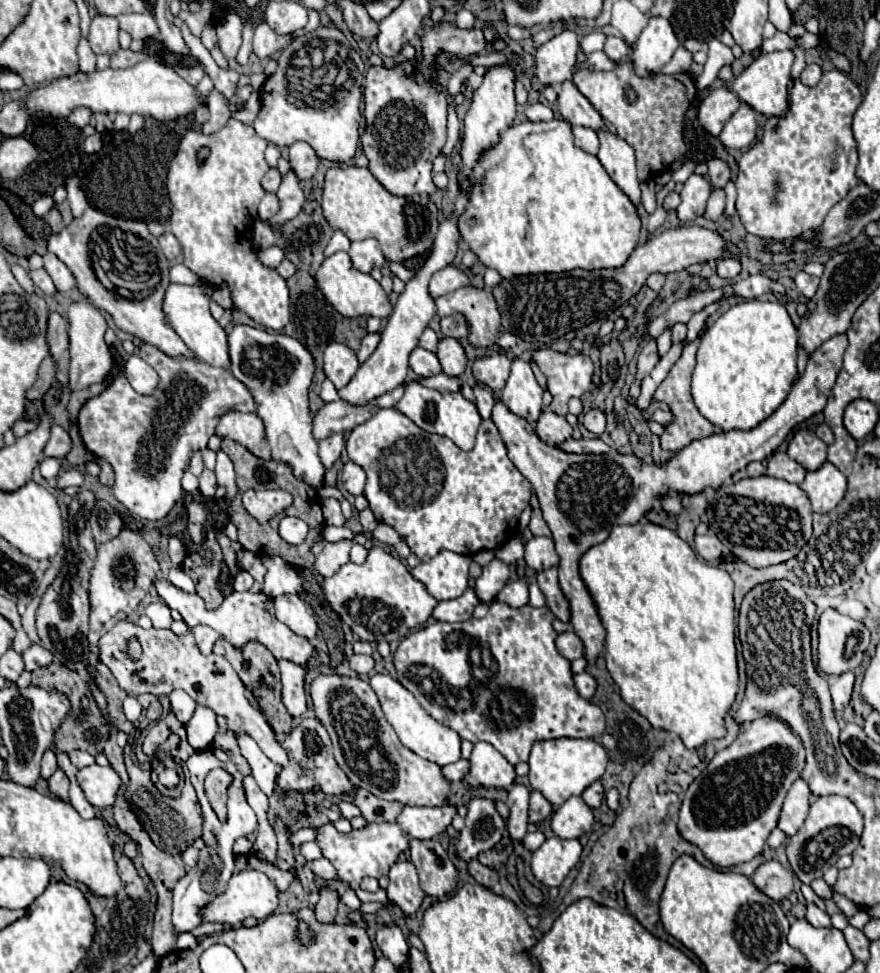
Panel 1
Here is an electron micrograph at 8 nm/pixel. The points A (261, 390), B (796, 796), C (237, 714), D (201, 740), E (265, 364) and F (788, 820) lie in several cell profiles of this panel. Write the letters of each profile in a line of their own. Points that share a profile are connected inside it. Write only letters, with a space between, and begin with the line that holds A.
A E
B F
C
D

